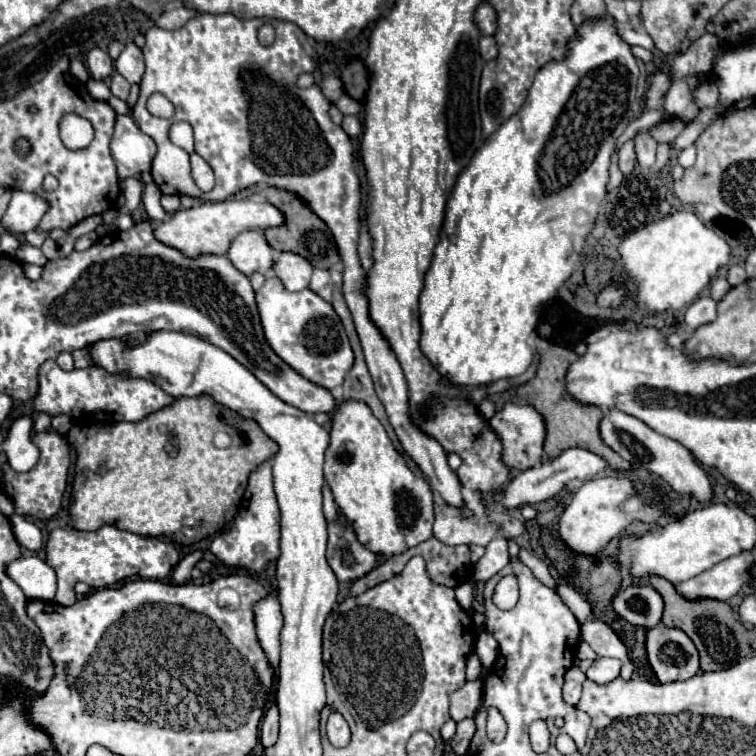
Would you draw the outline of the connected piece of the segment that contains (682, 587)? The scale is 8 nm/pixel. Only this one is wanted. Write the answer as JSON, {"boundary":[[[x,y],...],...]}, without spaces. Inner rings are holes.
{"boundary":[[[745,550],[737,556],[719,562],[711,570],[705,570],[687,582],[679,582],[677,590],[689,600],[695,598],[729,600],[749,580],[749,564],[753,564],[753,560],[755,560],[753,552]]]}

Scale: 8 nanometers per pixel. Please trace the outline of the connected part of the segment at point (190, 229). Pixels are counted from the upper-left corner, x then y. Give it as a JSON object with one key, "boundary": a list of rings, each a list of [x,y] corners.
{"boundary":[[[239,192],[223,202],[201,202],[199,206],[193,206],[189,210],[179,208],[175,214],[171,214],[171,218],[155,226],[153,236],[159,242],[169,244],[171,248],[177,248],[181,254],[189,258],[203,256],[203,254],[219,256],[229,250],[231,240],[239,232],[265,230],[265,228],[279,226],[279,224],[283,224],[283,214],[275,206],[271,206],[269,202],[265,202],[265,198],[257,194],[242,199]]]}

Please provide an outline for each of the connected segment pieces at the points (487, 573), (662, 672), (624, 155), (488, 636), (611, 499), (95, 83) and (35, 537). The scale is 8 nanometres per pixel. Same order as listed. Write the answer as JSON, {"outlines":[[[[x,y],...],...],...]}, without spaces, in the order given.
{"outlines":[[[[506,538],[492,540],[487,546],[484,556],[473,564],[470,582],[487,581],[502,570],[509,562]]],[[[657,624],[657,628],[647,630],[647,660],[657,676],[659,682],[673,682],[673,680],[687,680],[699,672],[699,654],[691,638],[677,630],[677,628],[665,628],[665,624]]],[[[627,142],[621,150],[619,150],[619,168],[623,174],[629,174],[637,164],[637,158],[635,158],[635,150],[633,150],[633,144]]],[[[481,632],[477,638],[475,654],[481,658],[483,666],[491,666],[493,660],[497,660],[497,640],[493,640],[491,632]]],[[[591,478],[575,492],[571,504],[561,514],[559,536],[565,542],[565,546],[569,546],[573,552],[597,556],[633,520],[653,522],[659,516],[661,516],[661,506],[643,504],[635,496],[629,480],[625,480],[625,478]]],[[[91,78],[89,82],[87,82],[87,90],[89,90],[89,94],[95,98],[95,100],[109,100],[111,98],[111,90],[109,90],[109,86],[107,86],[107,82],[103,82],[103,80],[95,80],[95,78]]],[[[13,514],[9,520],[11,520],[11,526],[13,526],[13,534],[15,534],[15,538],[21,546],[25,546],[31,552],[37,552],[37,550],[43,548],[41,530],[33,522],[27,522],[19,514]]]]}

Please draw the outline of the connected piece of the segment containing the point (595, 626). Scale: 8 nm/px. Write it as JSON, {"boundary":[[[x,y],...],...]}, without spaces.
{"boundary":[[[589,620],[589,622],[581,624],[581,634],[583,634],[583,640],[597,652],[597,656],[609,656],[609,658],[621,660],[623,662],[621,676],[631,678],[633,664],[627,656],[627,648],[623,646],[619,636],[605,622]]]}

